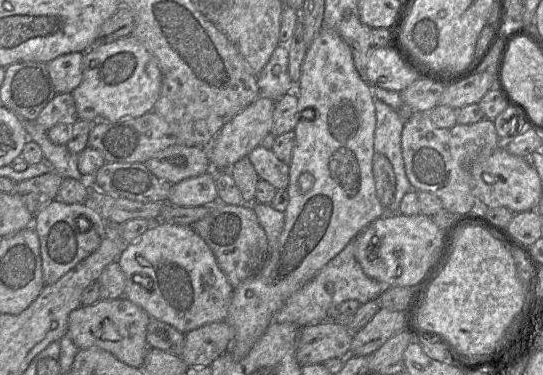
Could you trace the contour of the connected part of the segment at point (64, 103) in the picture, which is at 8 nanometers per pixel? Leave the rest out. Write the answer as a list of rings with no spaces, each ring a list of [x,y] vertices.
[[[57,93],[41,111],[36,123],[48,131],[59,123],[73,125],[78,119],[73,95]]]

